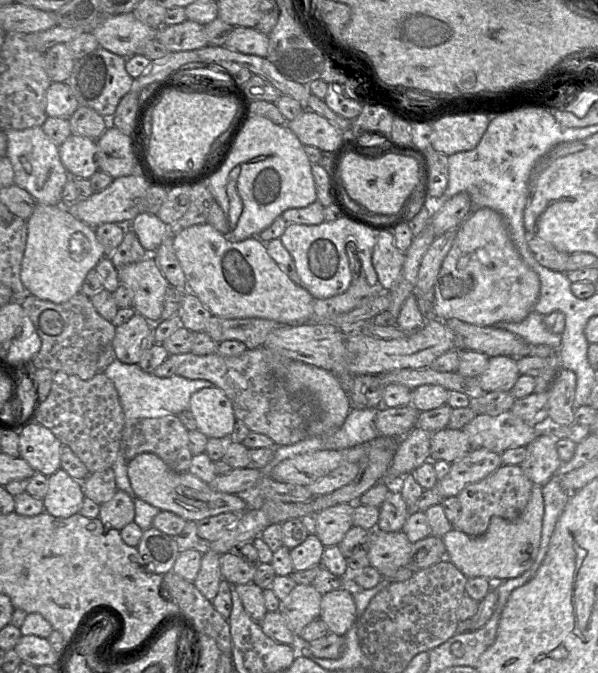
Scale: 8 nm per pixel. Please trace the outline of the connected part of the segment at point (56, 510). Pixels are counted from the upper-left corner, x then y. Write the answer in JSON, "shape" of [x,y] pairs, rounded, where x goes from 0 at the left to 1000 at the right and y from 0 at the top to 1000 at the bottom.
{"shape":[[[100,695],[80,709],[80,728],[72,740],[74,759],[95,770],[114,770],[132,762],[140,740],[137,716]]]}

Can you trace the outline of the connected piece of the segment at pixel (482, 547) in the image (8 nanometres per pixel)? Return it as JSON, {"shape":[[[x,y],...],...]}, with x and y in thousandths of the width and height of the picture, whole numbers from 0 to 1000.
{"shape":[[[891,721],[883,747],[861,773],[824,768],[806,796],[783,796],[756,785],[741,798],[746,829],[783,860],[808,857],[821,865],[838,865],[873,854],[891,838],[905,804],[910,743],[906,722]]]}

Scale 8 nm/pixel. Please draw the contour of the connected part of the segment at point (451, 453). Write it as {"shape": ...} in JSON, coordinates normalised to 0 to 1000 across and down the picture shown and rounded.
{"shape":[[[744,634],[722,643],[717,685],[742,684],[758,688],[786,669],[789,661],[774,637]]]}

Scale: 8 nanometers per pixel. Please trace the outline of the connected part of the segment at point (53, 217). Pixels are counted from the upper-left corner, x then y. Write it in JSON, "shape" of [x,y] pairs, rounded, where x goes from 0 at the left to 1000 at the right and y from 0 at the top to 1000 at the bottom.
{"shape":[[[62,302],[45,327],[47,349],[33,413],[50,438],[89,450],[107,450],[130,435],[145,406],[177,382],[159,339],[137,330],[104,306]]]}

